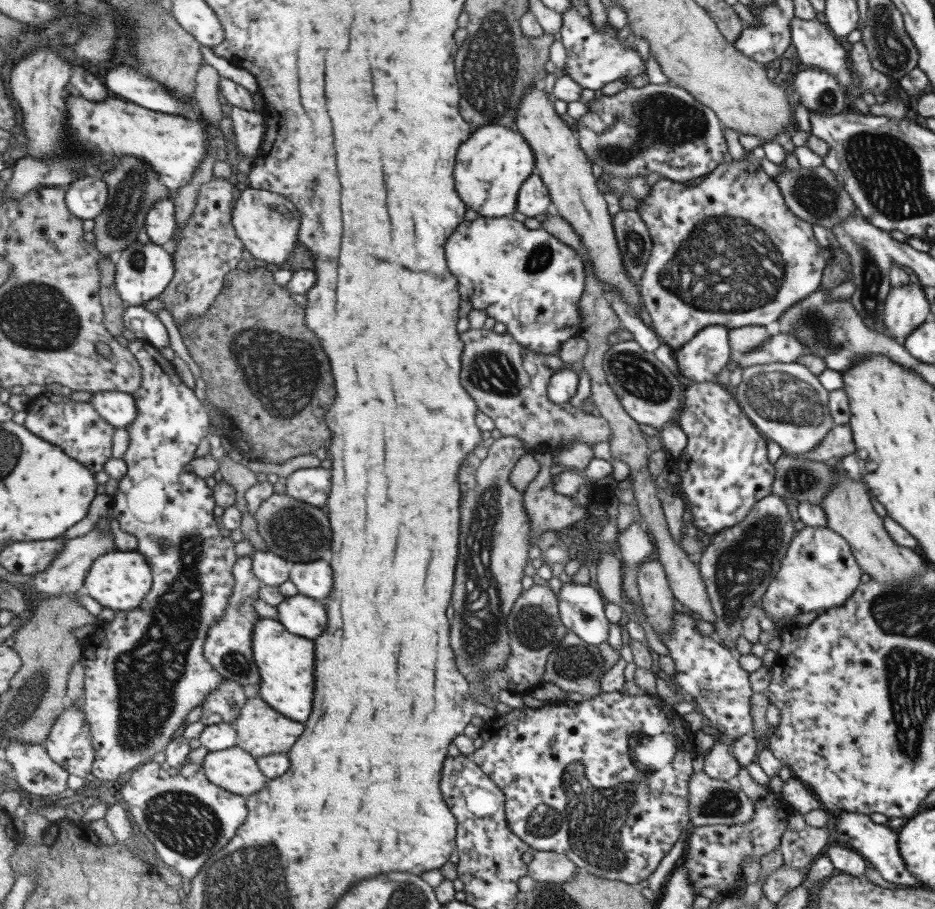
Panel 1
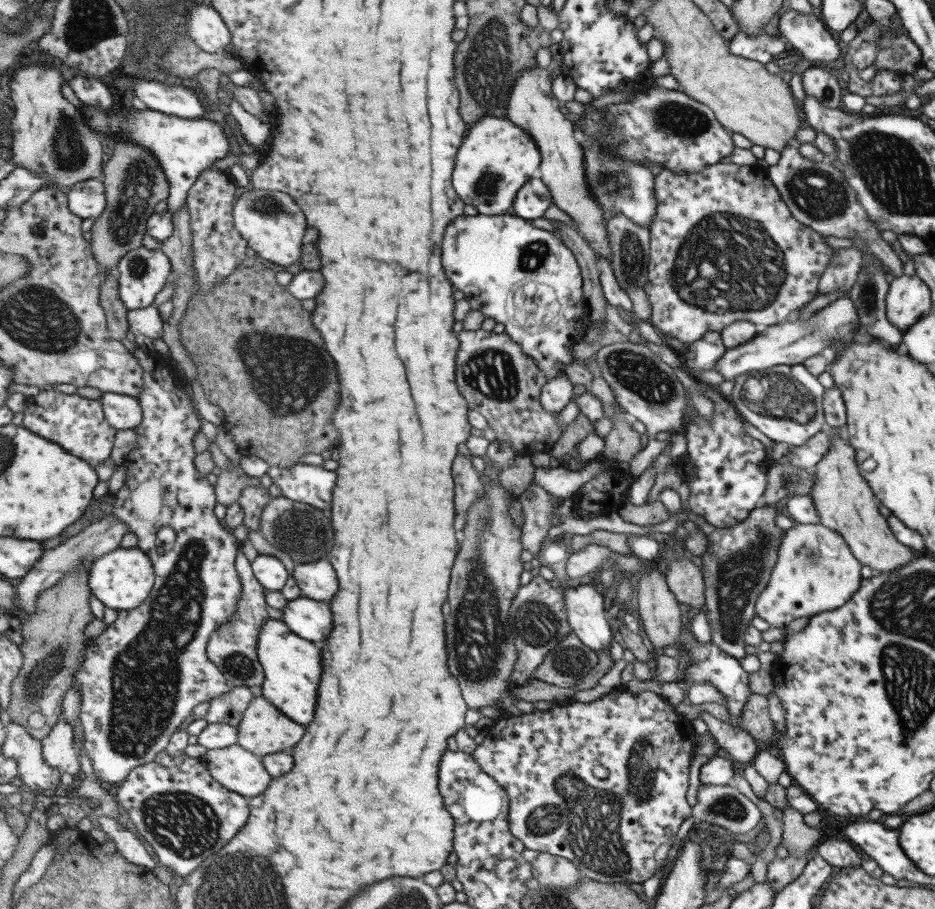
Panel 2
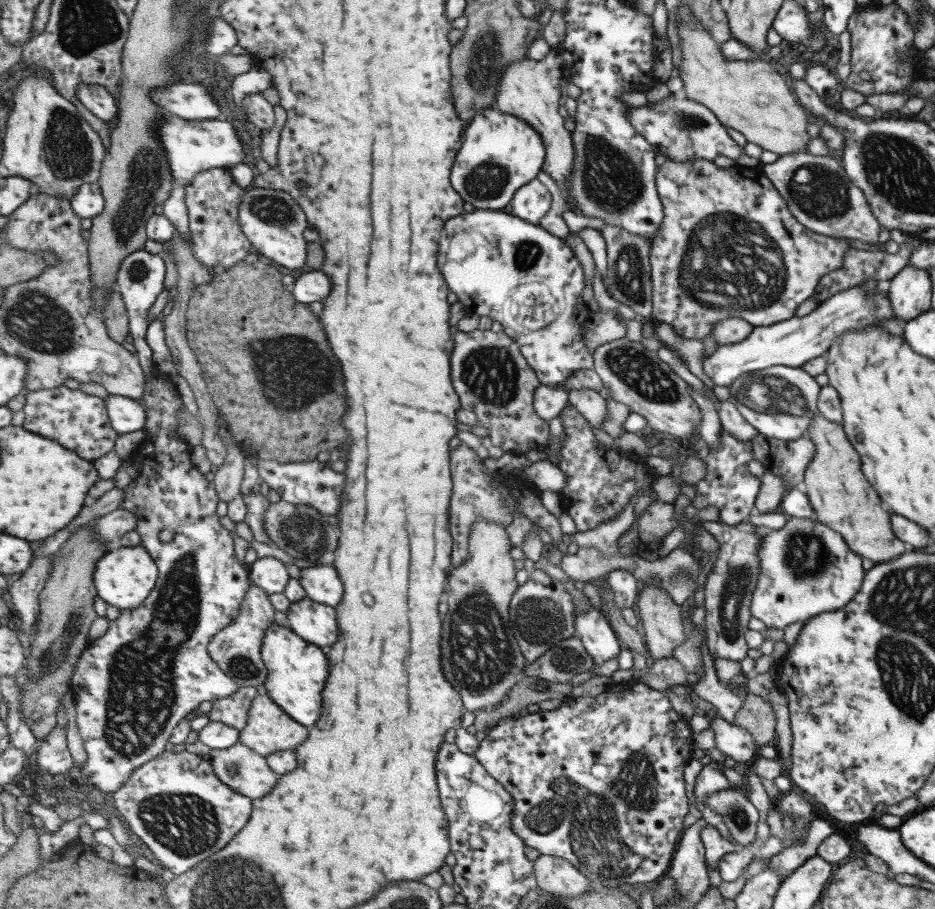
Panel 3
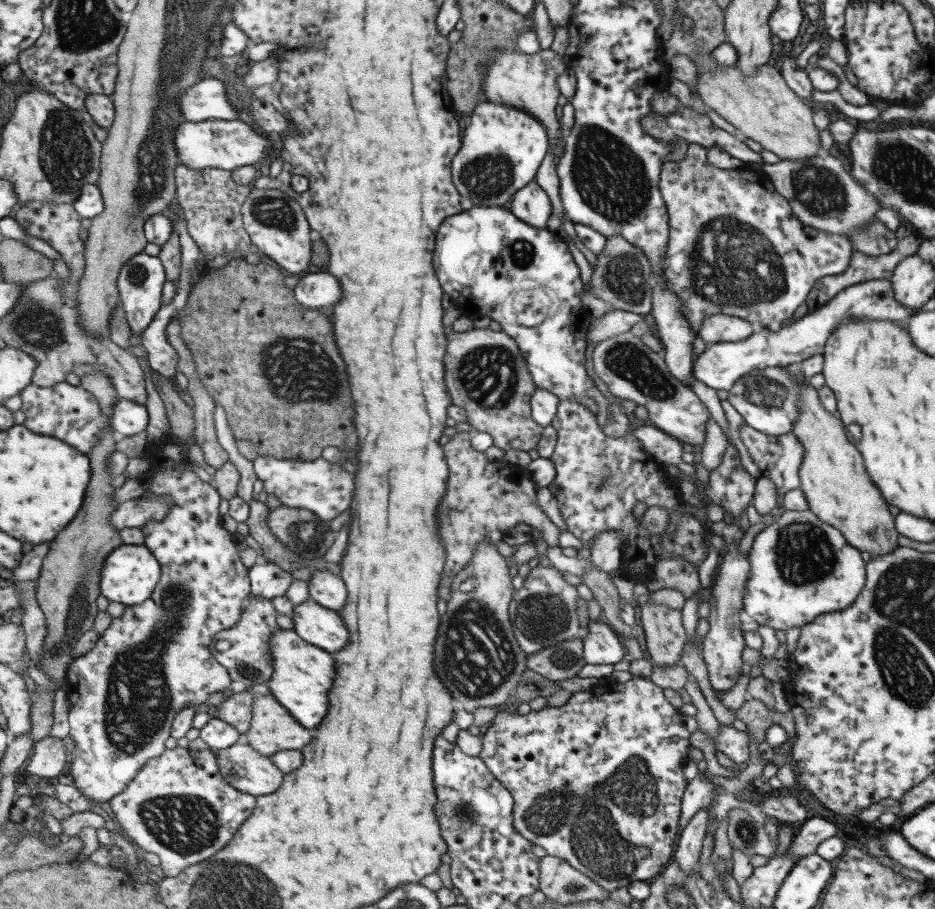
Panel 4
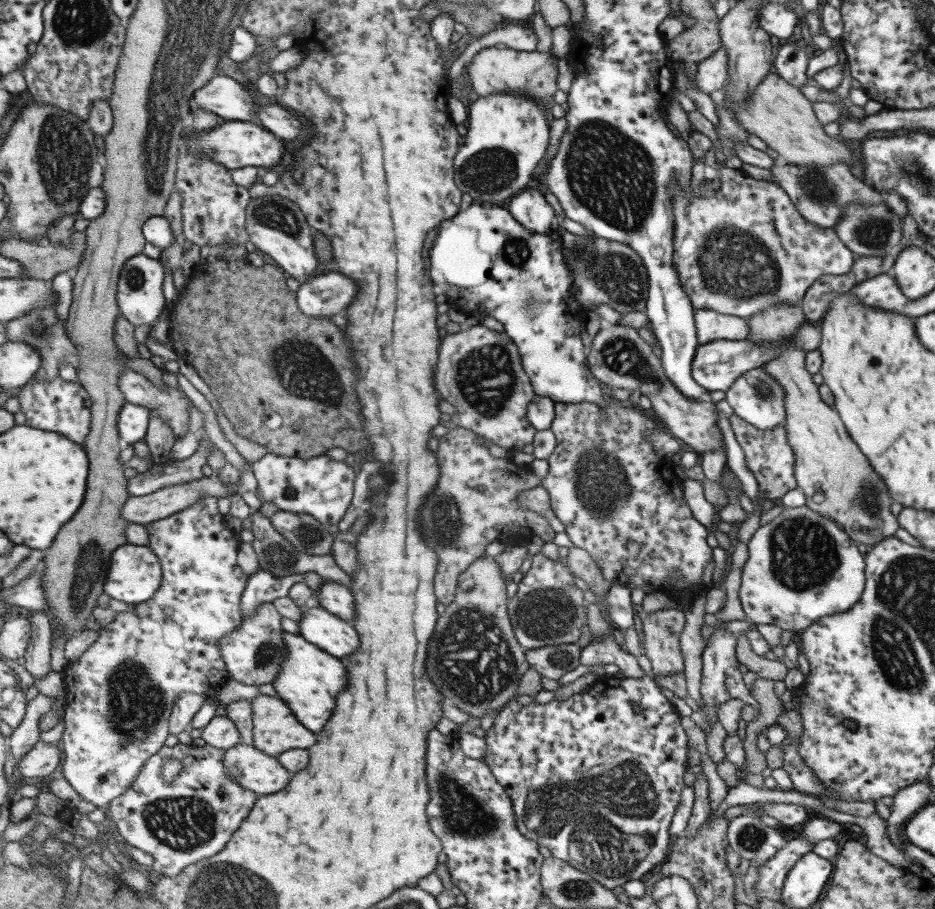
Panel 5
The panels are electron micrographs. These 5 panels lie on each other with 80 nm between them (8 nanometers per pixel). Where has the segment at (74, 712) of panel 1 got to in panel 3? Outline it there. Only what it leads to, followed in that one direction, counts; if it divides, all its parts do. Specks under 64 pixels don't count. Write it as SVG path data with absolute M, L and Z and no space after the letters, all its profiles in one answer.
M57 725L54 731L44 738L40 744L37 756L35 756L37 770L47 774L67 775L69 770L75 768L75 760L67 746L66 728Z

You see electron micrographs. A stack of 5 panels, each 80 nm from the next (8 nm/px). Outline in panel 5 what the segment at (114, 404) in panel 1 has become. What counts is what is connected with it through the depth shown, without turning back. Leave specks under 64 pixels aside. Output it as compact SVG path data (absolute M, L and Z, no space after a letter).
M126 404L118 420L118 429L125 446L143 441L149 428L149 408Z

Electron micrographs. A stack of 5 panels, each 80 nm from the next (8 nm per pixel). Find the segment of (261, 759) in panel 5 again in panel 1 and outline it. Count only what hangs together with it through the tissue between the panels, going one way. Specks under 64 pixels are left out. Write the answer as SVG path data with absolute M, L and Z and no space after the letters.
M239 746L209 752L201 765L215 784L241 797L263 791L268 781L258 759Z

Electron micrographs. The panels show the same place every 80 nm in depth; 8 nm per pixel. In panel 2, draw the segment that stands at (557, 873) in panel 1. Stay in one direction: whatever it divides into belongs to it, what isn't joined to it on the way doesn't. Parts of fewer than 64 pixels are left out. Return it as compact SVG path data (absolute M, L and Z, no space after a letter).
M539 853L532 862L535 879L543 888L577 888L584 881L572 860L551 853Z

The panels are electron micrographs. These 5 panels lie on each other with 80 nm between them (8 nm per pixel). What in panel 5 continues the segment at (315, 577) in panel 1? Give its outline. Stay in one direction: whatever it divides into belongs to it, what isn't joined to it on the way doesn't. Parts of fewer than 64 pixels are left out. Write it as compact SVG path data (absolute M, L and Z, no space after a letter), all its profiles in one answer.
M325 579L320 591L318 592L318 603L332 614L347 620L355 622L355 595L352 590L344 584Z

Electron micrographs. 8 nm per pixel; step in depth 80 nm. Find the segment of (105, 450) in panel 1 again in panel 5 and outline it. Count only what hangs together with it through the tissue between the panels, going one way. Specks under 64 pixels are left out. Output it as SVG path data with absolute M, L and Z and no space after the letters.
M59 376L47 381L33 380L21 388L17 397L21 404L21 412L26 416L27 426L58 432L77 444L86 443L92 429L93 399L79 380L68 382Z

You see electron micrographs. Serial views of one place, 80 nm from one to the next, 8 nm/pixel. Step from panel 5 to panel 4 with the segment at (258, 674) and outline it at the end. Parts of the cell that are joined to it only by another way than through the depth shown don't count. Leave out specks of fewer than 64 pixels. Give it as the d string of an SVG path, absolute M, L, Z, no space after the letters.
M250 595L241 622L217 636L210 649L218 662L227 668L236 684L250 689L255 684L267 684L274 676L275 660L270 647L271 638L278 630L277 610L273 602L264 596Z

